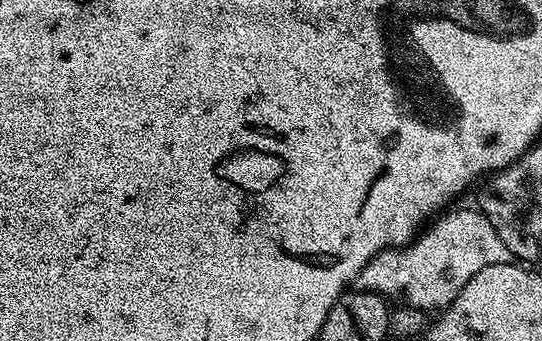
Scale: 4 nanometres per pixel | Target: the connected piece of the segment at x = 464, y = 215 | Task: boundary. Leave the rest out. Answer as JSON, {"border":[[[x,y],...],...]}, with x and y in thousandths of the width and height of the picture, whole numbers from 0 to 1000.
{"border":[[[849,613],[832,625],[814,633],[790,666],[799,672],[784,669],[760,716],[707,730],[690,748],[690,760],[683,760],[683,771],[675,771],[657,809],[655,845],[723,883],[727,877],[755,906],[812,912],[839,877],[867,818],[875,818],[875,806],[882,806],[882,795],[889,795],[889,783],[935,777],[946,762],[946,721],[926,713],[919,677],[911,677],[891,619],[878,616],[876,625],[871,613]]]}

